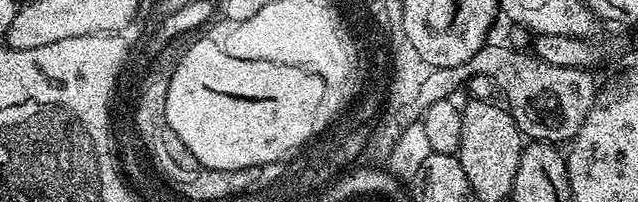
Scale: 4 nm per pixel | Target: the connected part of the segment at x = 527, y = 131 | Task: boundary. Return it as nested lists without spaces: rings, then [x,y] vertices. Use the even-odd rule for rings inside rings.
[[[487,44],[466,62],[466,70],[482,70],[480,76],[488,76],[494,81],[497,93],[503,94],[504,105],[516,120],[518,130],[527,139],[555,144],[569,143],[578,134],[588,112],[596,101],[593,73],[580,68],[556,68],[544,60],[534,57],[533,53],[521,54],[518,50],[509,50],[506,46]]]

